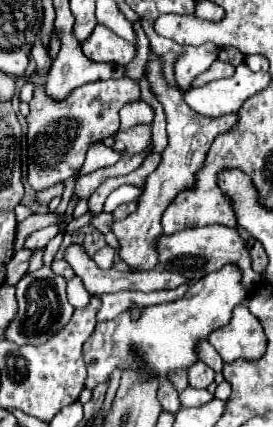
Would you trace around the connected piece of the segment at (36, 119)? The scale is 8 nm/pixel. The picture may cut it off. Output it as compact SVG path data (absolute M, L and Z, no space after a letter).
M107 79L107 81L93 81L87 83L83 87L77 87L69 99L65 99L65 103L53 103L53 99L49 99L43 91L43 81L37 81L37 89L33 93L33 99L29 103L31 113L27 115L27 155L29 155L29 171L27 171L27 181L35 191L47 189L55 183L65 181L67 177L71 177L73 173L77 173L85 161L85 153L88 150L89 141L97 139L103 141L107 135L117 133L119 127L119 109L127 103L139 101L141 99L141 91L139 91L139 83L133 79Z

